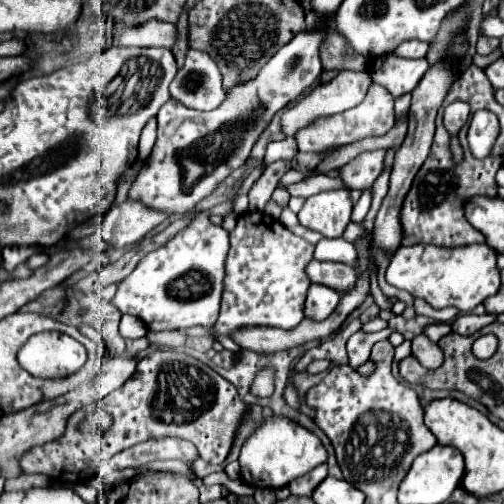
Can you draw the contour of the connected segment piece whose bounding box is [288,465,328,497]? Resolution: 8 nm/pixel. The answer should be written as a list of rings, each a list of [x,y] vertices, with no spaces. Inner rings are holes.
[[[320,465],[320,467],[316,467],[314,471],[310,471],[306,477],[300,477],[300,479],[292,481],[292,483],[288,485],[288,489],[290,489],[292,495],[312,497],[314,489],[326,479],[326,475],[328,475],[328,467],[326,467],[326,465]]]

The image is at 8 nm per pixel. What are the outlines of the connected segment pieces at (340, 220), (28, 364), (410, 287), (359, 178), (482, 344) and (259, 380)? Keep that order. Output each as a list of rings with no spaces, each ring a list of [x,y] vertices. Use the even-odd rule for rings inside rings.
[[[346,189],[324,191],[306,199],[298,213],[304,227],[322,233],[324,237],[342,237],[346,225],[350,223],[352,201]]]
[[[38,333],[24,343],[18,361],[34,377],[70,377],[86,363],[86,349],[70,335]]]
[[[486,243],[462,245],[454,249],[436,245],[400,247],[386,269],[386,281],[408,291],[412,297],[426,299],[436,309],[454,305],[460,313],[470,313],[476,305],[484,303],[486,297],[498,293],[502,285],[500,269],[496,265],[496,251]]]
[[[388,149],[360,153],[348,165],[340,167],[340,177],[348,185],[348,189],[370,189],[386,167],[384,163],[386,153]]]
[[[492,334],[479,337],[472,345],[472,352],[482,360],[490,358],[498,347],[498,340]]]
[[[262,369],[256,373],[250,393],[256,397],[270,397],[274,393],[274,369]]]

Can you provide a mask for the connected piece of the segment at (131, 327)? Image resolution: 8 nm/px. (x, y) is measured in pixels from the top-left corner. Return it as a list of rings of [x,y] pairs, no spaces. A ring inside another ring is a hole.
[[[124,315],[122,321],[120,321],[120,333],[126,339],[140,339],[148,333],[148,329],[140,319],[136,319],[132,315]]]

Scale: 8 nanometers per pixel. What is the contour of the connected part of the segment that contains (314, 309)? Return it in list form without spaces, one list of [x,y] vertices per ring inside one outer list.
[[[312,285],[306,297],[304,315],[314,321],[324,321],[338,305],[340,297],[336,291],[324,287],[324,285]]]

